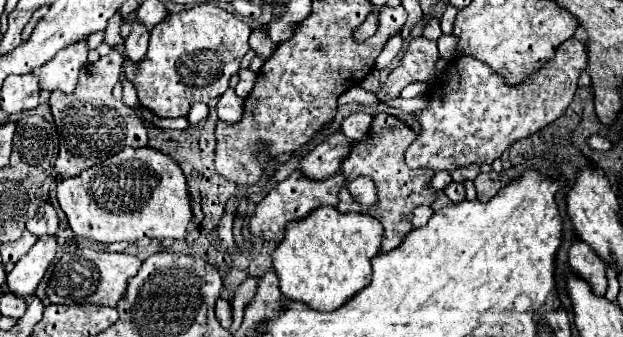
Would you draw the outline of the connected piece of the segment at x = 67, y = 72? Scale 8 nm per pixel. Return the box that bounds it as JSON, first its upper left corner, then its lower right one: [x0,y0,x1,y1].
[34,42,88,94]

